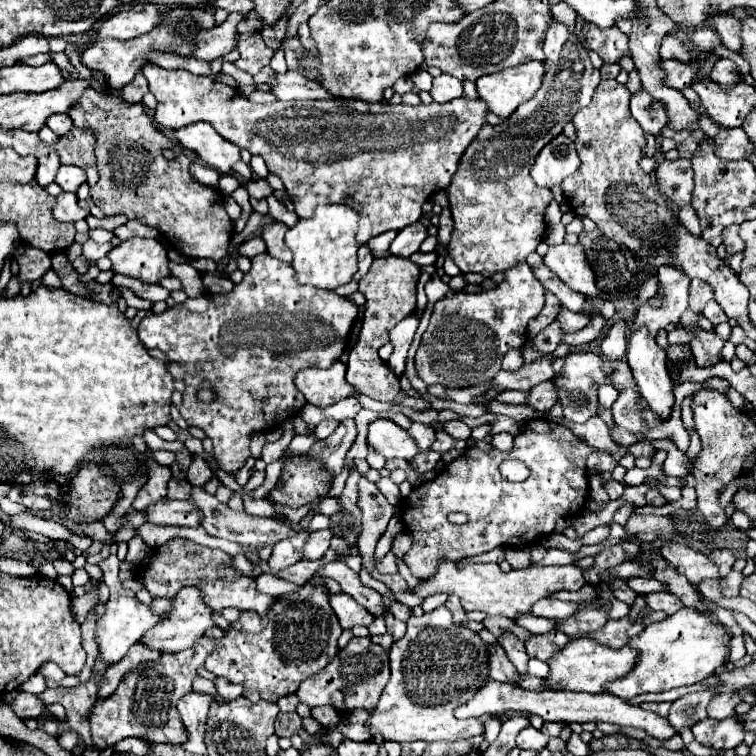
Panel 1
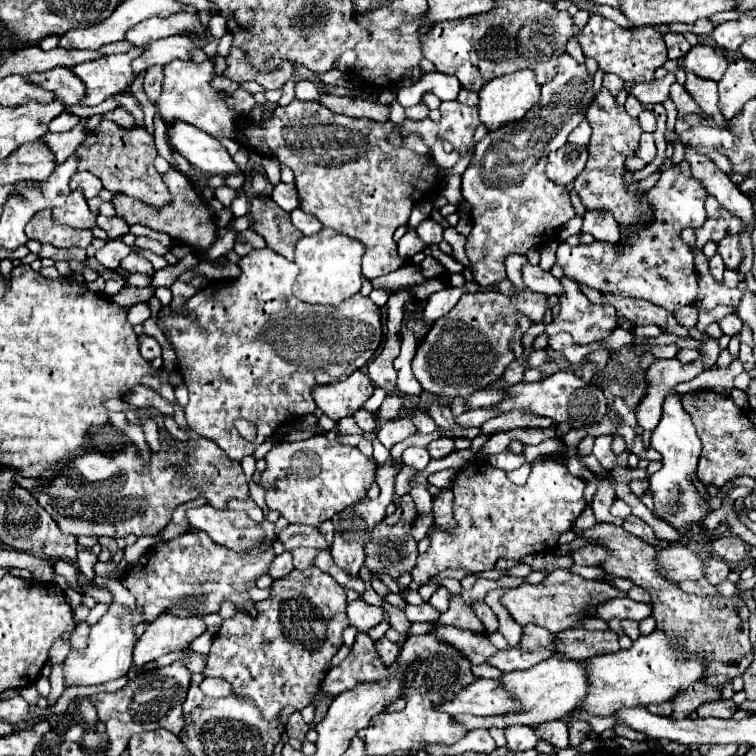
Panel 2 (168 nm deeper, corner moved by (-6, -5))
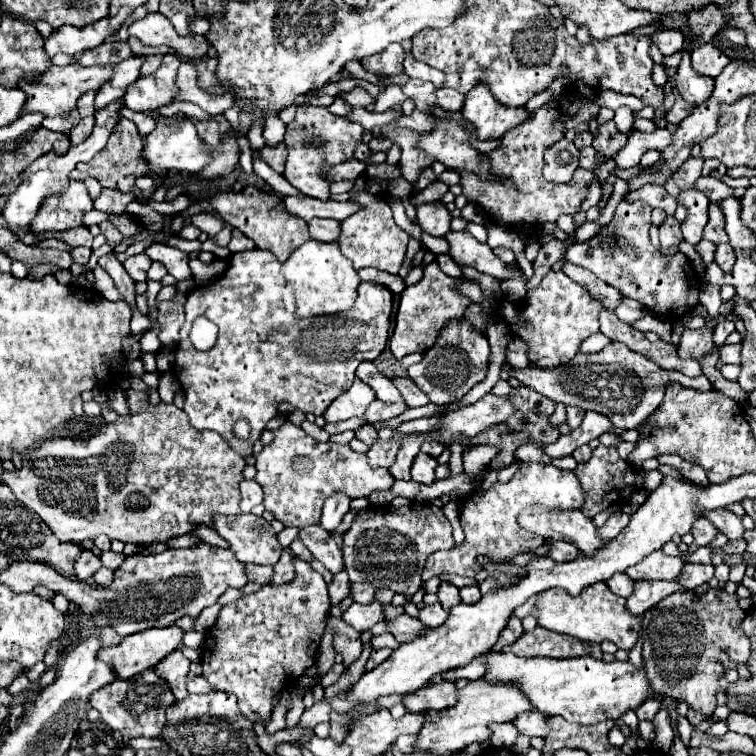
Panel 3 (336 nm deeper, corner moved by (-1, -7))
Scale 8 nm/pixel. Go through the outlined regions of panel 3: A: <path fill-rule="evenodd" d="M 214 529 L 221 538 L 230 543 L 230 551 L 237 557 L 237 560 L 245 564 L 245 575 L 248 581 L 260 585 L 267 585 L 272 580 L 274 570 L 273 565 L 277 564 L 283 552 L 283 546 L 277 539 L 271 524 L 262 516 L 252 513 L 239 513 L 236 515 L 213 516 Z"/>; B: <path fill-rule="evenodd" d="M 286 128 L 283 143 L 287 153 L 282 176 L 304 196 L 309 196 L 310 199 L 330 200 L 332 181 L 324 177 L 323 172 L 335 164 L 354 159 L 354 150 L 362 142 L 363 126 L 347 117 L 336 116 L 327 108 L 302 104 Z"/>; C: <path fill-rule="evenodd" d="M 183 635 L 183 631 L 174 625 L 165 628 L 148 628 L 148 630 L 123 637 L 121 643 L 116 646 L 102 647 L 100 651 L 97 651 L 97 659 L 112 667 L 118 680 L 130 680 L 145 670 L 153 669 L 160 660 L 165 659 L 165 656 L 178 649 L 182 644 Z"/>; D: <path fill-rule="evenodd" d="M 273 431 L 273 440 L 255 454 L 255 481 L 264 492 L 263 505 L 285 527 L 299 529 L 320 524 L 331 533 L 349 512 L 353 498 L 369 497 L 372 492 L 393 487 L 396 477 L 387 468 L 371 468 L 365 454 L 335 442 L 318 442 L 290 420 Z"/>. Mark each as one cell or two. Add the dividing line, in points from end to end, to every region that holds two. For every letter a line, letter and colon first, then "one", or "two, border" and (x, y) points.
A: two, border (245, 564), (252, 562), (272, 566)
B: one
C: one
D: two, border (351, 499), (341, 491), (332, 493), (322, 504), (319, 518), (320, 523)

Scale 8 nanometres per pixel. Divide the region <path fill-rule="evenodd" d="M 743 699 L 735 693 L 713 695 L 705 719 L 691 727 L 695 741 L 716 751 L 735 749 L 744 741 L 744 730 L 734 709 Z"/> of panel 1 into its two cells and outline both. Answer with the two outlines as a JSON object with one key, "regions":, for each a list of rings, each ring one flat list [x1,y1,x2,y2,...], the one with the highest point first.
{"regions":[[[719,693,713,695,707,708,707,717,713,720,723,720,735,716,734,709,743,699,735,693]],[[706,716,696,722,691,731,695,741,716,751,735,749,744,741,745,735,736,716,723,720,713,720]]]}

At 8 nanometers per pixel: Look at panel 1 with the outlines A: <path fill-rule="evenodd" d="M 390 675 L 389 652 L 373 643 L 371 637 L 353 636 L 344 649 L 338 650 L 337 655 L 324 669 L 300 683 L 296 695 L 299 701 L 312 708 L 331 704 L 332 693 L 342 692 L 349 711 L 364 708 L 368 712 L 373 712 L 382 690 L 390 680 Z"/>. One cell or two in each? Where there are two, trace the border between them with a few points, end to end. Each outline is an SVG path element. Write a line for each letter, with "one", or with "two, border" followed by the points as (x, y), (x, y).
A: one

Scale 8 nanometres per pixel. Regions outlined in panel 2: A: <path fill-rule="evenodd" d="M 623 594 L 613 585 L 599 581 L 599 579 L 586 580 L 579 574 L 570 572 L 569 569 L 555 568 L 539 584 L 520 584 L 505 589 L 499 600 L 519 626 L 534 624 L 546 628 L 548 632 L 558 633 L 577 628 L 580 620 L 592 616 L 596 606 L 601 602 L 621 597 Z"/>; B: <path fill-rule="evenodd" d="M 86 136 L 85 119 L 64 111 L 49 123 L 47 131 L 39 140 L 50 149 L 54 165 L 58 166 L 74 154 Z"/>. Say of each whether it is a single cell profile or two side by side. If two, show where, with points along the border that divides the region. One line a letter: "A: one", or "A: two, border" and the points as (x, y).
A: one
B: two, border (81, 121), (65, 131), (47, 131)

